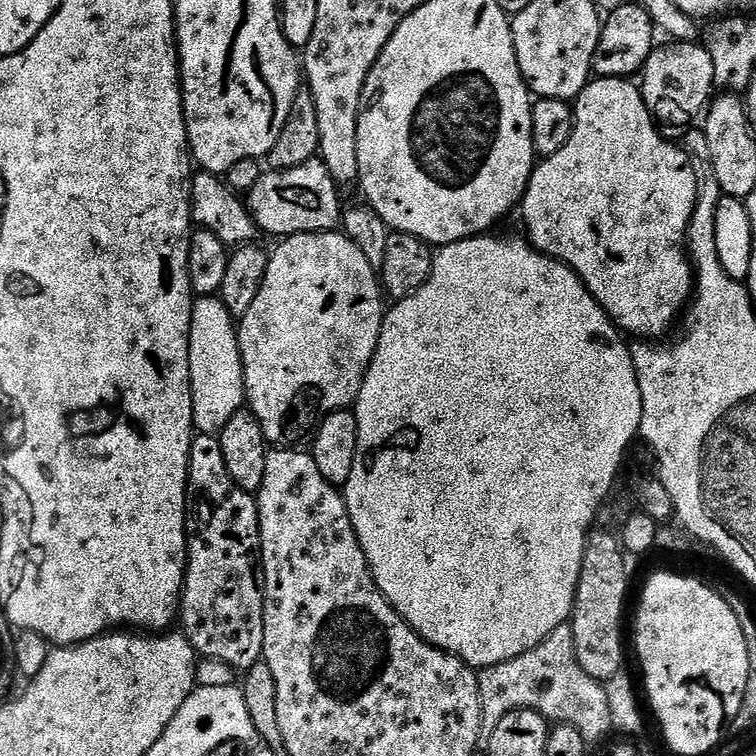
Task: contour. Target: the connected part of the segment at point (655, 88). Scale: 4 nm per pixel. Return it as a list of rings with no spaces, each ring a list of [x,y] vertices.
[[[669,41],[662,46],[657,45],[651,52],[650,58],[644,64],[644,70],[640,74],[640,89],[643,94],[643,100],[646,102],[647,109],[653,120],[659,127],[669,130],[668,128],[684,128],[690,125],[697,117],[703,115],[705,108],[709,105],[713,97],[716,83],[714,78],[713,58],[710,56],[707,47],[698,42],[678,42]]]

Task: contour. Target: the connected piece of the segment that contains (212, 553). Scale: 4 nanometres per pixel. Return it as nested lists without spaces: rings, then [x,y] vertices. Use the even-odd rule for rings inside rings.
[[[200,434],[193,439],[188,479],[192,487],[188,494],[188,570],[184,573],[184,591],[180,594],[178,624],[182,629],[182,635],[188,639],[192,649],[201,657],[209,656],[210,659],[221,660],[222,663],[229,664],[232,668],[247,670],[253,668],[255,664],[261,663],[264,655],[264,590],[262,587],[262,566],[259,562],[260,515],[256,505],[256,496],[242,490],[230,478],[230,474],[226,470],[226,462],[222,458],[222,446],[216,436]]]

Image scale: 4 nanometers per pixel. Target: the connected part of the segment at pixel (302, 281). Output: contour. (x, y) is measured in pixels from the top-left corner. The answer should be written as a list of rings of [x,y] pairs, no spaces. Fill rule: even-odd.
[[[339,231],[330,232],[303,232],[297,236],[290,236],[279,241],[276,249],[271,249],[266,274],[262,278],[262,286],[258,290],[258,298],[254,298],[250,310],[246,310],[244,316],[238,320],[238,335],[240,338],[240,357],[244,367],[244,395],[247,407],[256,415],[262,426],[262,434],[269,445],[276,448],[299,449],[300,444],[311,441],[316,431],[320,429],[320,423],[332,412],[339,412],[355,405],[356,395],[360,393],[360,387],[364,381],[366,370],[374,358],[374,350],[378,346],[378,334],[382,330],[384,313],[386,311],[385,297],[382,295],[382,285],[377,269],[366,262],[362,250],[354,246],[354,242]]]

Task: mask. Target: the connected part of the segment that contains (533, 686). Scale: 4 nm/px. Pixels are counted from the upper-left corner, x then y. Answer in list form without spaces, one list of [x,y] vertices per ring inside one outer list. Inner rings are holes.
[[[569,623],[558,626],[538,646],[508,663],[481,669],[479,749],[486,750],[494,728],[516,709],[533,709],[554,724],[574,726],[585,743],[592,744],[613,731],[604,684],[590,678],[574,654],[573,630]]]

